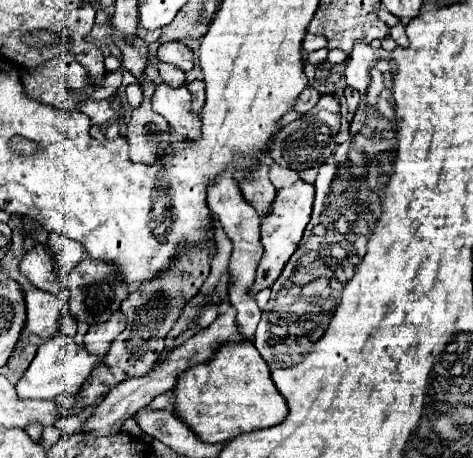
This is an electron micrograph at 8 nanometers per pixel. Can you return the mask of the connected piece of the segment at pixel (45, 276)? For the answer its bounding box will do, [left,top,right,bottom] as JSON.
[20,244,62,290]

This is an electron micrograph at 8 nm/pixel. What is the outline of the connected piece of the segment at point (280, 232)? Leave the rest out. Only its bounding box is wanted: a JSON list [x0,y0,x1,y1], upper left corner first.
[252,180,314,294]

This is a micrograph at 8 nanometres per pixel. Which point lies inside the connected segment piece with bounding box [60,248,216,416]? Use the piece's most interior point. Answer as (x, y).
(152, 311)

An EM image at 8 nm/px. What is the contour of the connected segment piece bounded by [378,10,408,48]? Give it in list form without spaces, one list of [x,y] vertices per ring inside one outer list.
[[[380,10],[378,14],[380,14],[380,18],[386,18],[386,24],[390,26],[390,36],[398,42],[398,46],[406,48],[406,46],[408,46],[408,38],[406,38],[406,32],[404,32],[404,26],[402,26],[400,18],[392,16],[392,14],[386,12],[386,10]]]

